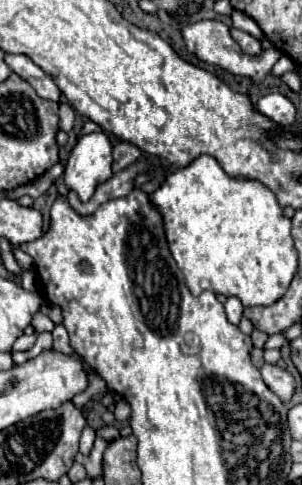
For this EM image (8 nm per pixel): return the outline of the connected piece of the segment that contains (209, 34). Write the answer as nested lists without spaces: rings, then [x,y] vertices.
[[[197,20],[197,22],[185,22],[181,26],[181,36],[185,40],[185,46],[191,54],[195,54],[201,62],[207,62],[207,64],[213,64],[213,66],[219,66],[223,70],[229,70],[231,74],[237,74],[237,76],[247,76],[251,80],[255,80],[257,84],[263,82],[269,74],[271,74],[271,68],[273,64],[279,60],[281,52],[277,52],[277,48],[269,48],[269,50],[263,50],[261,54],[257,56],[251,56],[251,54],[245,54],[239,44],[231,38],[229,34],[229,26],[225,26],[223,22],[219,20]]]

